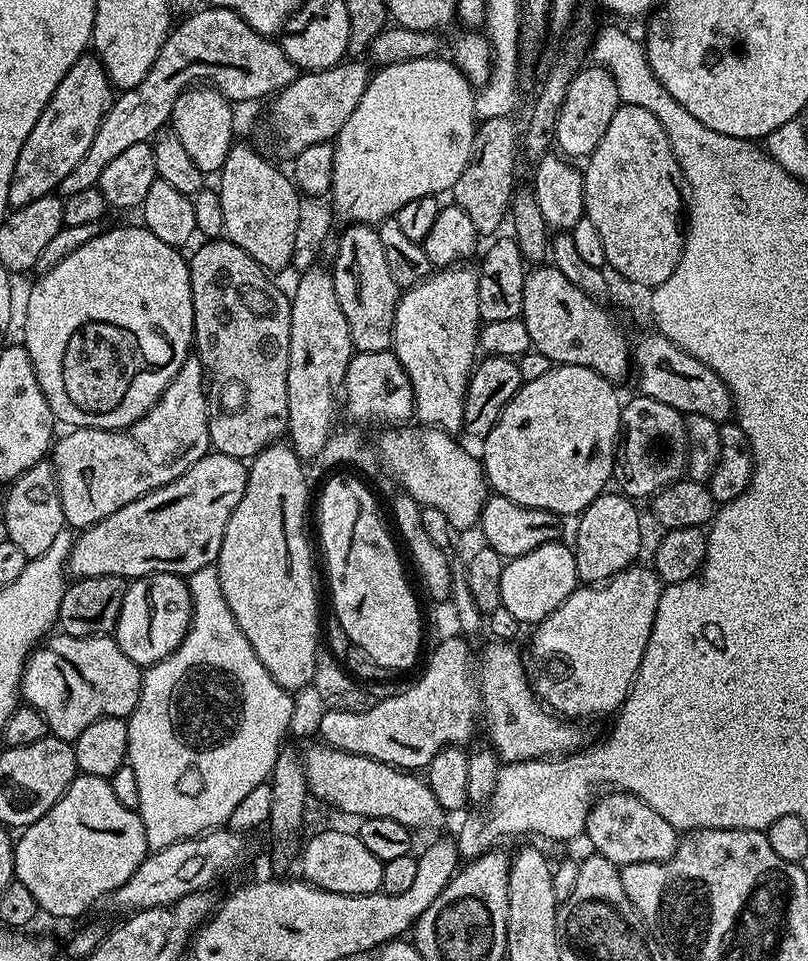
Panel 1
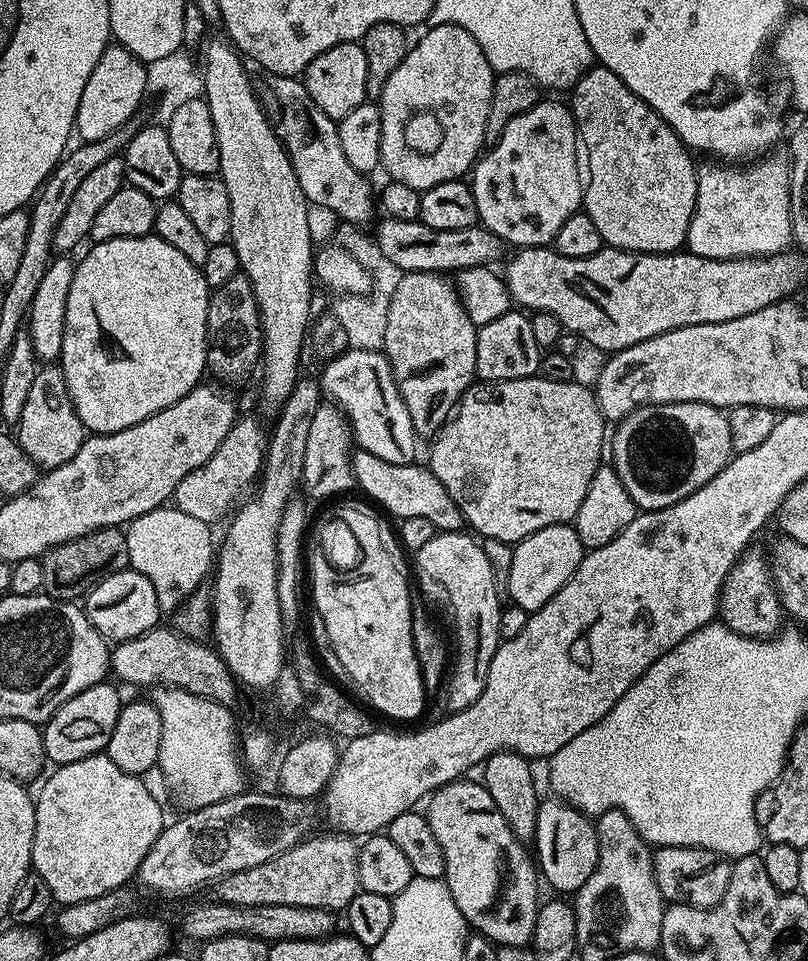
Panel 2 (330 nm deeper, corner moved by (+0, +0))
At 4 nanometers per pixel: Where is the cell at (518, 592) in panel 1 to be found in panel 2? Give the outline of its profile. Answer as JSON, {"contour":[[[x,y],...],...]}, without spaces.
{"contour":[[[571,523],[546,526],[530,534],[512,550],[507,591],[511,603],[530,614],[537,612],[539,608],[546,606],[546,602],[550,602],[550,598],[554,598],[554,594],[558,594],[558,590],[562,590],[562,586],[566,586],[568,579],[584,561],[585,555],[584,544]]]}

